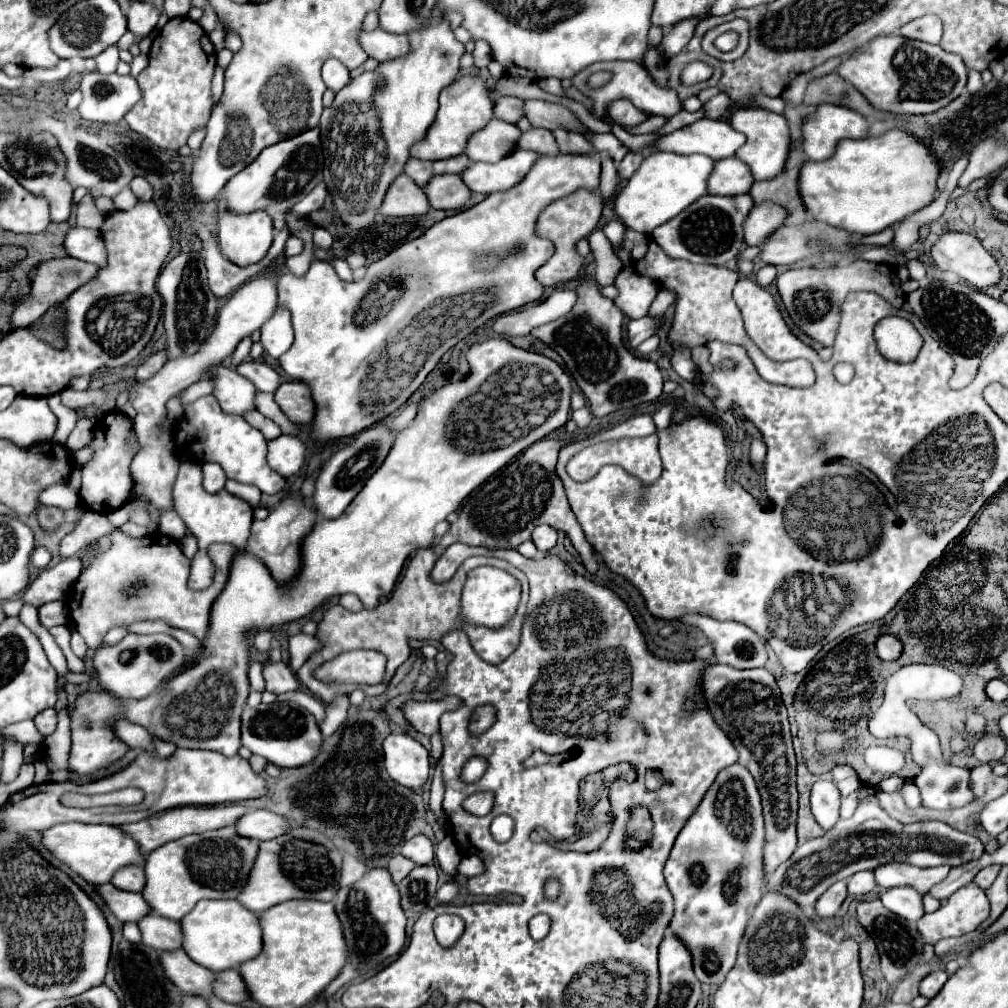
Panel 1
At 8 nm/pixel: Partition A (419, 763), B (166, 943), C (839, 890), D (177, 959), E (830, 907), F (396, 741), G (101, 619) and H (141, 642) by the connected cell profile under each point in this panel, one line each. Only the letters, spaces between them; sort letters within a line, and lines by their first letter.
A F
B
C E
D
G
H

